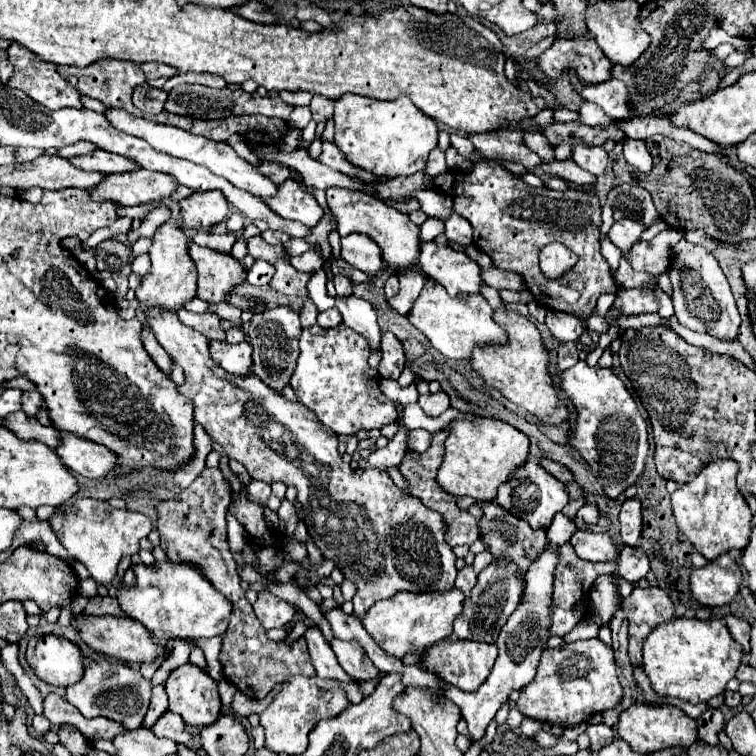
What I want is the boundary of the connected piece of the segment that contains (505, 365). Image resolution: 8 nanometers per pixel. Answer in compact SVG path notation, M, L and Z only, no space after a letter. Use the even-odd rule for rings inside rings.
M496 310L496 322L508 330L508 346L488 346L486 350L476 350L472 354L472 368L480 372L488 386L498 388L508 400L522 406L530 414L534 414L538 420L548 424L562 424L570 418L570 410L558 396L558 388L554 386L548 364L550 364L550 352L546 350L544 342L540 340L540 332L518 312L502 312Z

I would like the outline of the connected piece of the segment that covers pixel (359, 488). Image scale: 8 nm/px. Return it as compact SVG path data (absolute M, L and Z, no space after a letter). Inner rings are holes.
M148 310L148 322L150 322L150 330L154 332L154 336L156 336L156 340L160 342L160 346L172 356L172 360L174 360L176 366L182 366L182 370L184 370L184 374L186 374L186 384L184 384L184 386L178 386L178 392L180 392L182 396L186 396L186 398L192 400L192 404L194 404L194 420L204 426L204 430L210 434L210 438L216 440L216 442L226 450L228 458L234 458L234 460L238 460L240 464L244 464L252 478L264 480L264 482L268 482L268 484L272 484L272 482L284 482L284 484L294 486L294 488L298 490L298 502L302 504L302 510L304 510L304 524L308 526L310 538L312 538L314 544L320 548L322 556L324 556L326 560L334 562L334 566L344 574L346 580L350 580L350 582L356 584L356 596L352 598L352 602L354 602L354 616L356 616L356 618L362 618L362 616L364 616L364 610L368 610L376 600L390 598L390 596L394 596L394 594L398 594L398 592L404 592L404 590L406 590L406 592L448 592L448 590L454 588L454 578L456 578L456 566L454 566L454 562L456 562L456 556L454 556L452 548L448 546L448 542L444 540L448 526L446 526L444 518L442 518L436 510L424 506L420 498L412 498L412 496L404 494L400 488L396 488L396 484L392 482L392 478L388 476L386 470L378 470L378 468L374 468L374 470L352 470L350 464L344 462L342 456L336 452L336 448L338 448L338 434L334 434L332 430L328 430L328 428L316 418L316 414L312 414L312 410L304 408L300 402L290 402L290 400L286 400L280 392L276 392L276 390L272 390L268 384L264 384L256 374L232 376L232 374L228 374L226 370L220 370L220 364L216 364L216 362L212 360L208 348L206 348L206 336L200 334L198 330L192 330L190 326L184 326L184 324L178 320L176 314L166 312L166 310Z

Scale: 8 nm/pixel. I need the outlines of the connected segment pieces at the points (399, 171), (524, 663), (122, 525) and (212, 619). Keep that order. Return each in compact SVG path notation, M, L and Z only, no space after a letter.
M344 94L334 102L334 142L346 160L374 176L410 176L424 172L426 158L438 142L438 126L410 98L380 102L356 94Z
M560 514L552 520L552 524L548 528L548 540L550 540L548 550L536 562L532 562L532 566L528 570L526 592L522 596L522 602L514 610L514 614L508 618L506 626L502 628L498 640L496 640L500 654L496 658L492 672L490 672L490 678L478 690L464 692L456 686L450 686L450 682L442 680L440 676L436 676L440 682L442 694L462 708L462 716L468 722L468 732L470 732L472 740L480 740L484 736L496 710L508 700L512 690L524 688L526 684L532 682L532 676L528 676L528 672L536 670L542 646L548 640L548 608L550 608L550 596L552 596L552 570L556 568L556 546L562 546L564 542L568 542L574 532L576 532L576 524L572 520L568 520L564 514Z
M80 498L66 508L60 508L50 518L50 526L54 528L60 542L66 546L70 556L80 560L88 568L90 576L104 586L114 580L120 558L138 554L140 540L146 538L152 530L152 522L148 516L132 510L118 510L112 508L108 502L94 498Z
M170 560L154 562L150 566L134 566L136 586L118 592L122 610L142 622L156 638L212 638L226 632L228 612L232 604L212 586L212 582L192 564L172 564Z

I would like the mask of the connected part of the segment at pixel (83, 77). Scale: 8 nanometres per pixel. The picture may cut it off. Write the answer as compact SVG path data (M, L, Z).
M108 58L104 62L94 62L92 66L86 66L86 68L58 66L58 70L84 96L96 98L96 100L104 102L104 106L108 106L108 108L120 108L120 110L126 110L128 114L142 116L142 112L136 110L134 104L132 104L132 92L134 92L134 88L142 85L146 81L144 72L140 70L140 64L134 64L134 62L112 62Z

